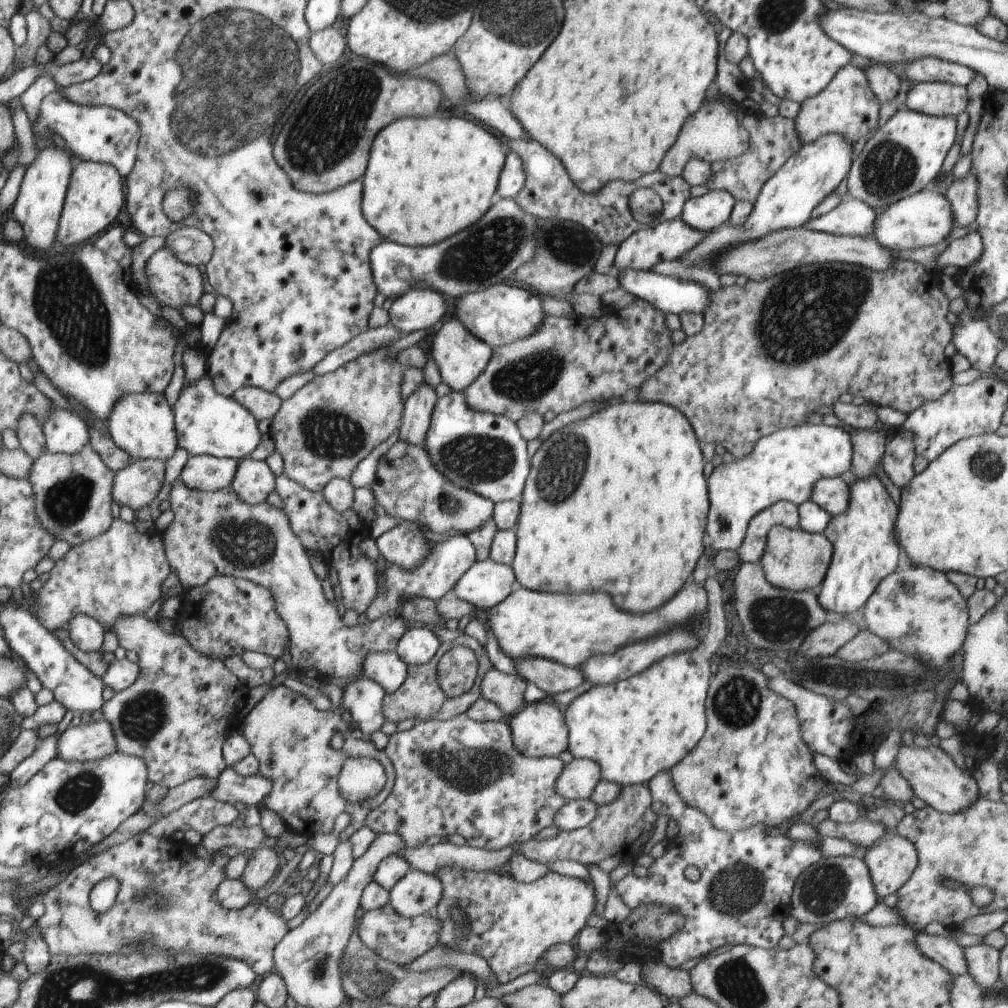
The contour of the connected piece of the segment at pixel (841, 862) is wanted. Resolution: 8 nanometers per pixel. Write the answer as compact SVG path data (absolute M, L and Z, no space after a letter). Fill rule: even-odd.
M853 856L822 857L816 864L808 866L796 879L791 896L789 914L794 916L800 924L806 922L822 927L842 919L862 918L878 904L878 901L878 894L876 894L871 880L868 866L862 858Z

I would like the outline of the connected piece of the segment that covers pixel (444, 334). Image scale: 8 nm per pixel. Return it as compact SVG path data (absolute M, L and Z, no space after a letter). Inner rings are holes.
M458 319L448 320L438 332L431 333L433 333L431 352L440 371L441 382L446 383L452 390L466 390L486 368L493 347L468 332Z

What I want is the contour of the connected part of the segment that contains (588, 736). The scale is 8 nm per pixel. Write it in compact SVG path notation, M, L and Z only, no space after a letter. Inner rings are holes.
M708 600L708 625L702 635L702 642L694 650L666 656L644 668L640 674L629 677L614 685L592 686L577 696L565 712L568 726L568 750L574 758L586 758L600 764L601 779L618 786L647 785L660 772L670 771L700 742L707 726L706 699L711 677L710 658L726 642L726 616L724 604Z

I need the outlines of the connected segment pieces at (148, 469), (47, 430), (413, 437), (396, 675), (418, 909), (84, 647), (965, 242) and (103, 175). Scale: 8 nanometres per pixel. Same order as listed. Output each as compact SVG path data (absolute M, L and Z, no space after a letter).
M158 458L140 459L134 461L134 464L122 468L116 472L115 478L115 496L118 506L128 506L135 513L142 508L146 508L156 498L158 492L164 484L164 473L166 470L166 462L158 460Z
M55 405L50 418L41 424L45 448L51 453L74 454L90 446L91 429L76 412Z
M422 380L422 384L407 397L403 406L399 440L424 446L437 398L434 386Z
M370 652L362 662L362 671L370 680L377 682L385 694L392 694L406 680L407 665L396 652Z
M412 870L389 890L389 904L399 915L416 918L434 913L444 894L440 878L425 871Z
M88 614L76 615L68 624L69 638L74 649L84 652L101 652L106 638L106 628Z
M968 232L966 236L952 241L940 253L937 259L938 273L950 265L958 270L969 269L982 256L982 250L984 250L984 244L982 244L980 233Z
M78 160L70 176L70 186L60 218L59 240L62 246L78 246L92 236L104 232L124 206L122 178L112 164L92 160Z

